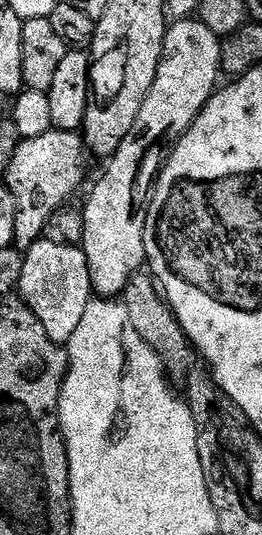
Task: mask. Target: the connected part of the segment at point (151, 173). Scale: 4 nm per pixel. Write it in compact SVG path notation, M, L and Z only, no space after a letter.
M189 17L177 19L171 24L164 38L162 61L158 65L158 73L154 77L154 85L150 85L150 93L146 93L146 101L142 101L142 109L138 109L138 121L134 121L134 129L126 133L126 141L118 145L118 149L107 160L104 176L92 187L88 200L82 203L84 213L84 241L82 250L86 261L93 292L100 297L116 297L123 292L128 278L137 274L145 266L144 258L144 226L148 216L148 201L164 169L164 163L177 141L186 129L202 113L209 97L217 90L216 78L221 78L220 45L221 36L215 35L211 29L201 23L199 18Z

